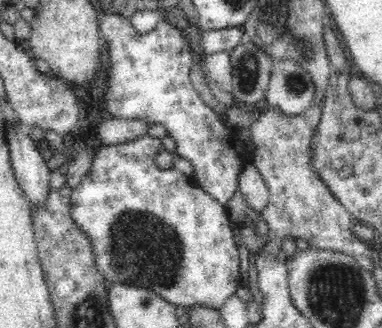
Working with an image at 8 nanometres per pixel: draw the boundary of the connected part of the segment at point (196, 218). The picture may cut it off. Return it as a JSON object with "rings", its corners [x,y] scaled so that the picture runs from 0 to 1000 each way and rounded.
{"rings":[[[382,409],[366,424],[353,424],[335,436],[264,445],[257,460],[249,460],[236,521],[191,573],[183,634],[188,668],[209,686],[220,707],[236,716],[241,774],[251,780],[251,817],[262,820],[262,835],[272,838],[272,851],[283,851],[293,863],[335,863],[353,866],[356,875],[382,875],[455,933],[497,942],[524,930],[576,945],[576,936],[586,933],[586,924],[615,893],[631,866],[626,765],[618,756],[613,720],[607,720],[607,677],[597,659],[597,640],[592,628],[576,625],[524,567],[503,564],[497,540],[487,540],[479,527],[466,527],[463,515],[414,515],[403,503],[398,485],[424,454],[419,430],[419,418]]]}

